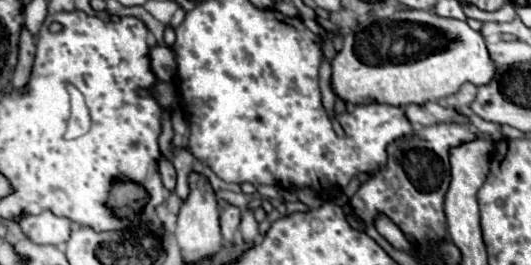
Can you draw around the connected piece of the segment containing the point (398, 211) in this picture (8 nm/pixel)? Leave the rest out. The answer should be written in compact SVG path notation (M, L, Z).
M441 122L433 126L423 126L419 132L405 138L397 138L387 146L387 164L385 168L377 170L373 178L367 178L359 190L349 200L351 210L369 226L375 222L377 214L385 214L389 220L393 220L411 240L421 242L421 246L437 246L447 236L447 218L443 212L443 200L451 184L451 164L449 164L449 152L451 148L457 148L465 142L477 140L479 134L471 130L469 124L457 124L457 122Z

